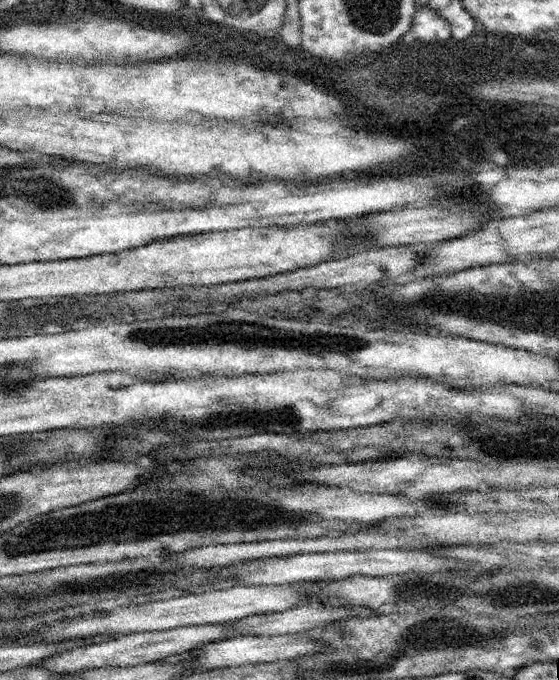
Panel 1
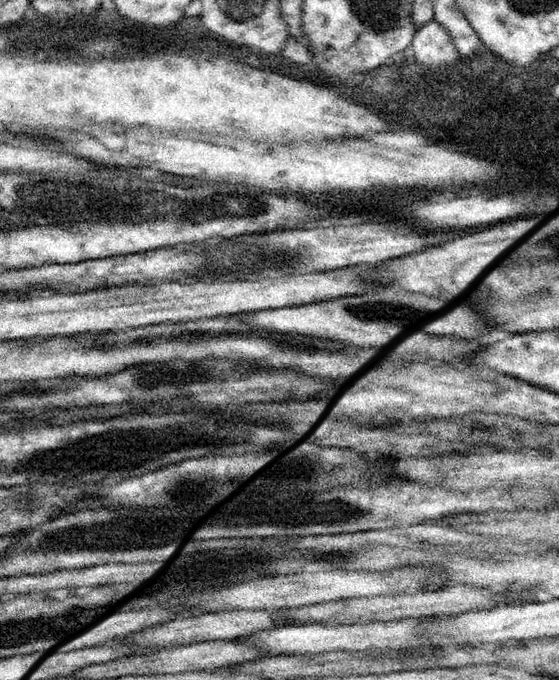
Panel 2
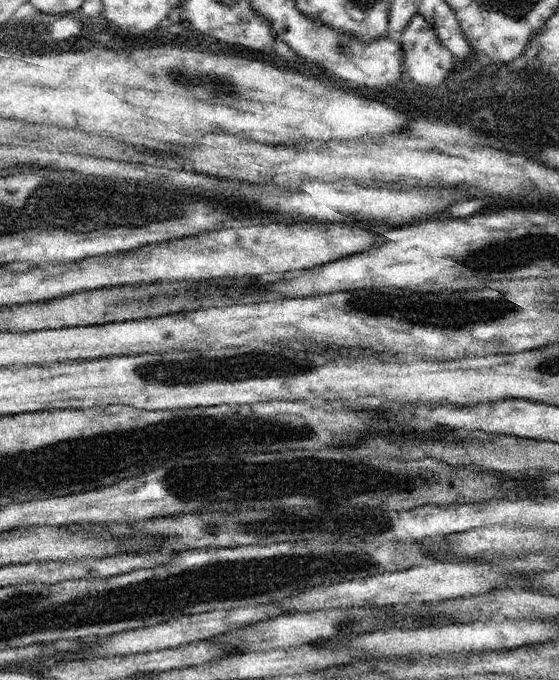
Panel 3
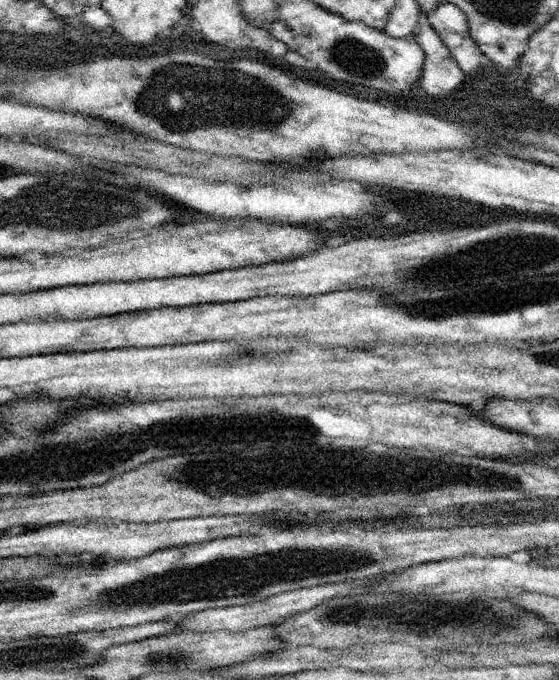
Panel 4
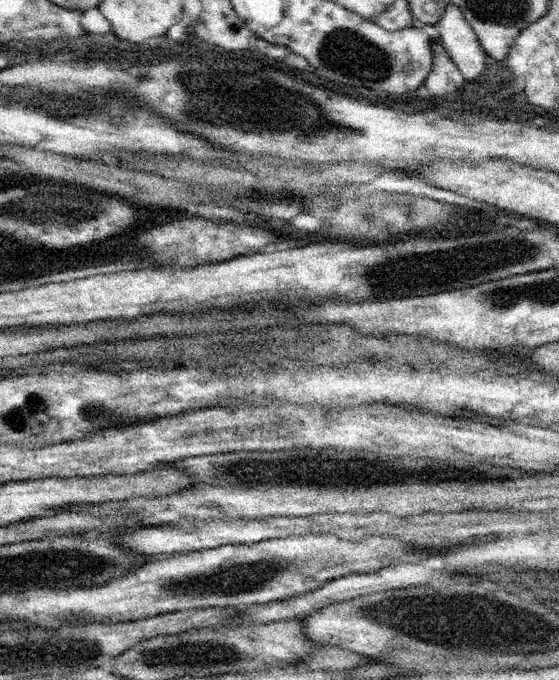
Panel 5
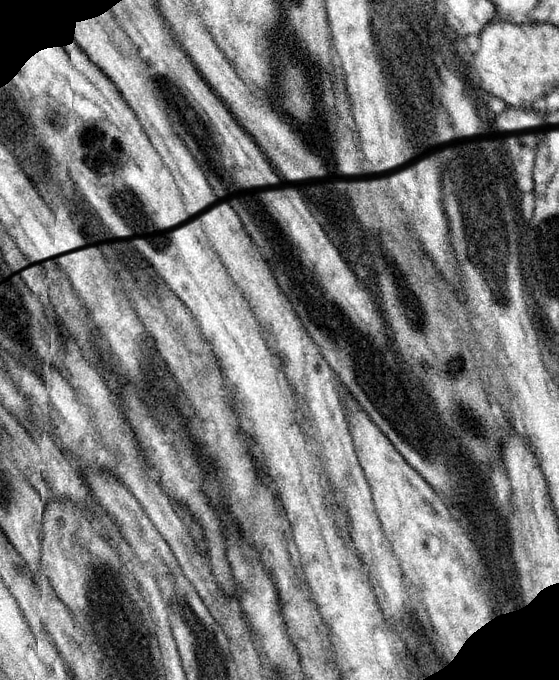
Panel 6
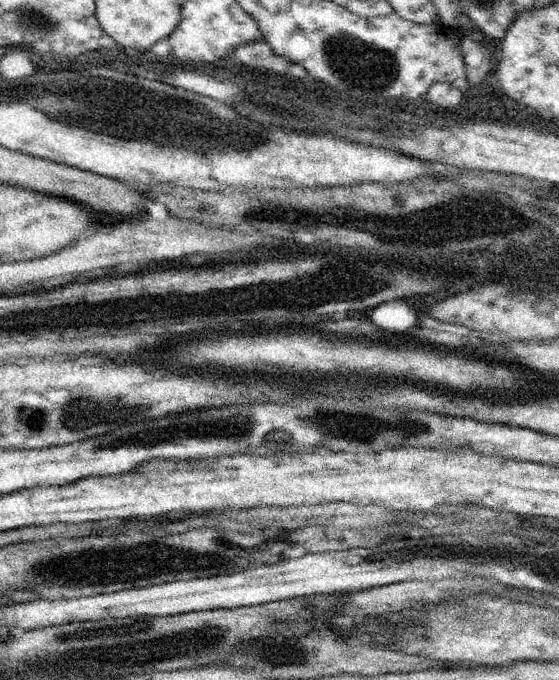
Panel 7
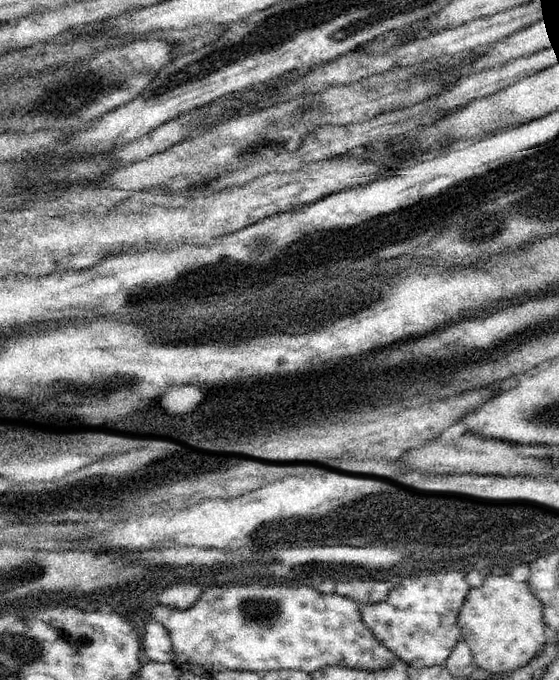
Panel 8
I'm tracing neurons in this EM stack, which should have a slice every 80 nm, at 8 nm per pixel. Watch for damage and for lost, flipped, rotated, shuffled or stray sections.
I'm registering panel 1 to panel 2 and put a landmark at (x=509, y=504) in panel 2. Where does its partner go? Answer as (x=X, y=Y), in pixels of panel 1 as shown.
(x=514, y=511)

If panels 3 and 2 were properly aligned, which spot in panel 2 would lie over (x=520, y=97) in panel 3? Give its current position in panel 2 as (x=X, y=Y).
(x=533, y=107)

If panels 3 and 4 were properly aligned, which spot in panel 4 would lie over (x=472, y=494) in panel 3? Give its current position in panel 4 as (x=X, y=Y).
(x=464, y=490)

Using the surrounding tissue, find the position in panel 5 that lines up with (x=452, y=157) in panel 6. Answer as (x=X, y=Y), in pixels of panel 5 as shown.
(x=220, y=110)

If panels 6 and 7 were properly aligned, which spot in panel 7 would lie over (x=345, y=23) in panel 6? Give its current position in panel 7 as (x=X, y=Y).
(x=31, y=139)

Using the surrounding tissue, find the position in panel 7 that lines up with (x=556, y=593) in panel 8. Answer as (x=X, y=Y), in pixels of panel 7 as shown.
(x=79, y=21)

